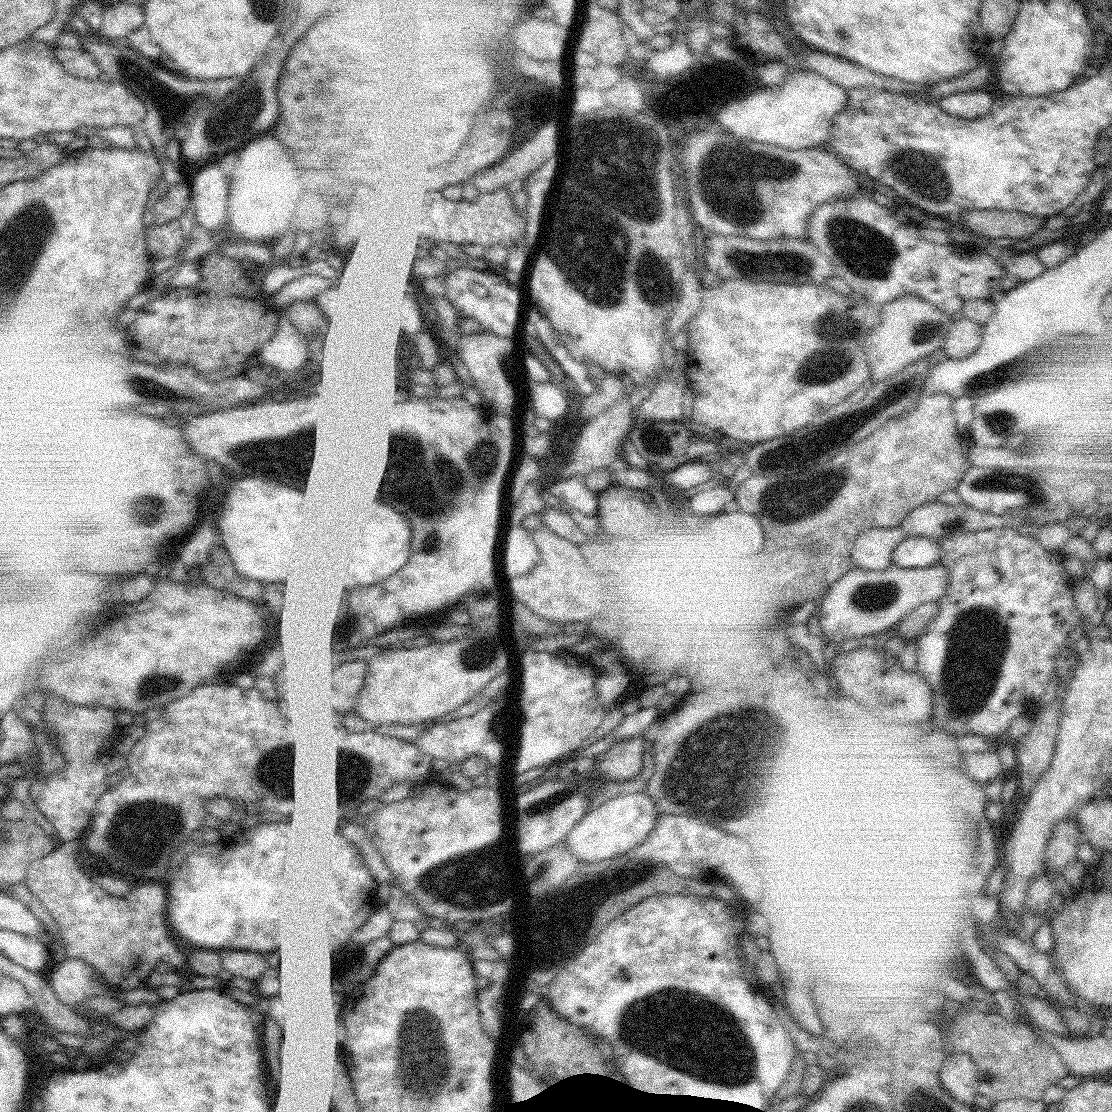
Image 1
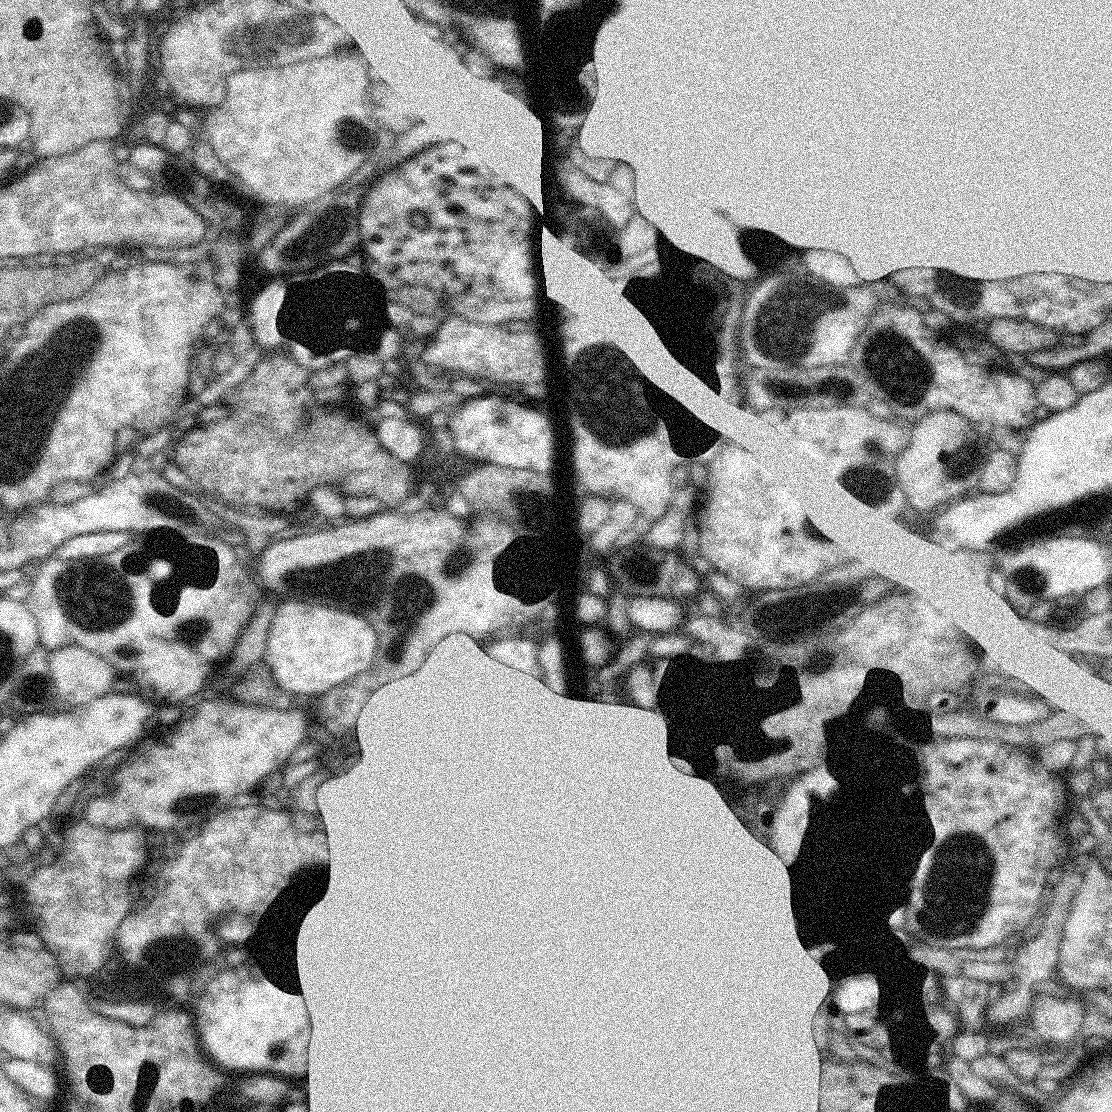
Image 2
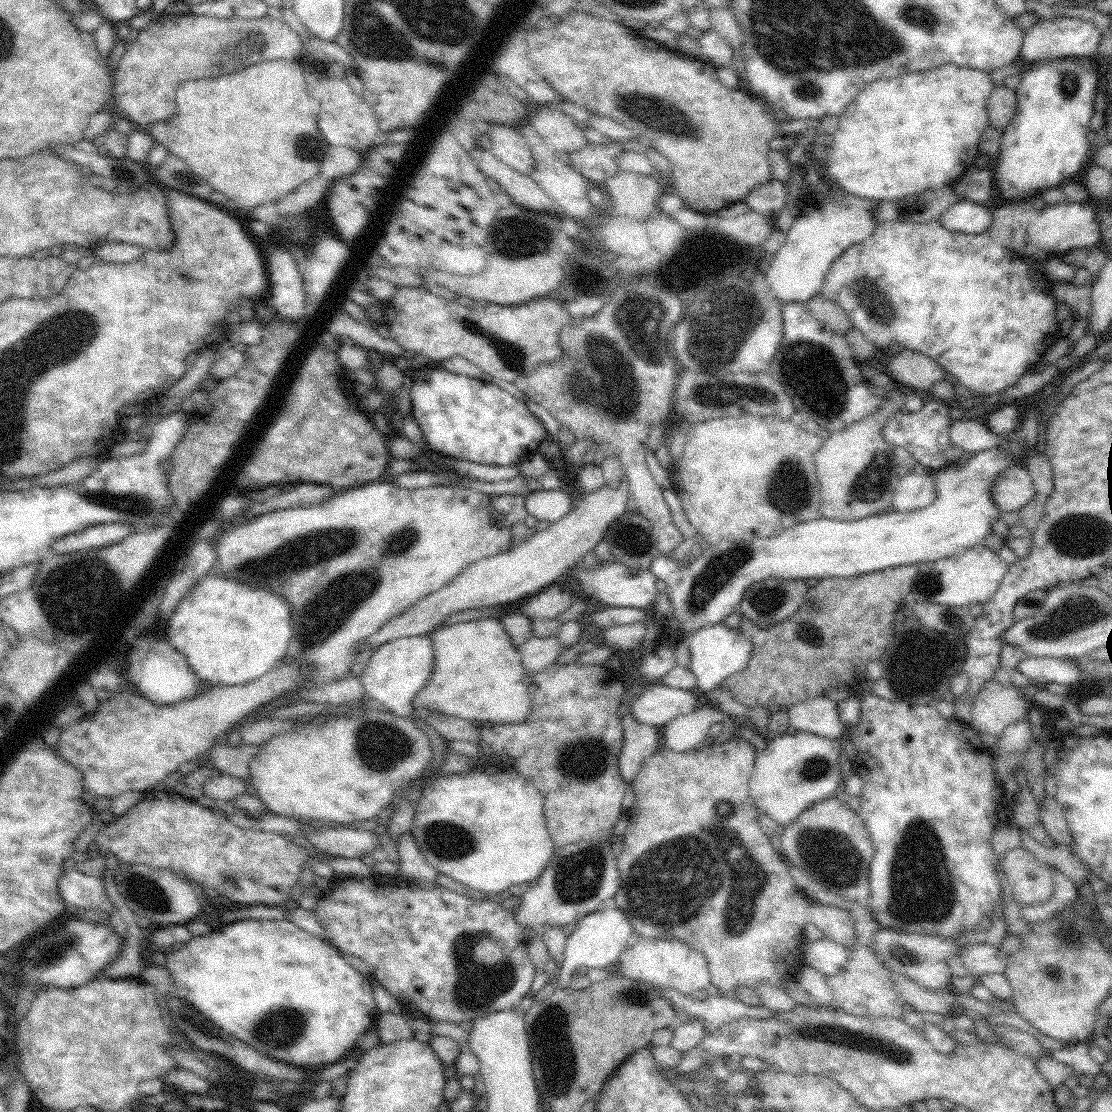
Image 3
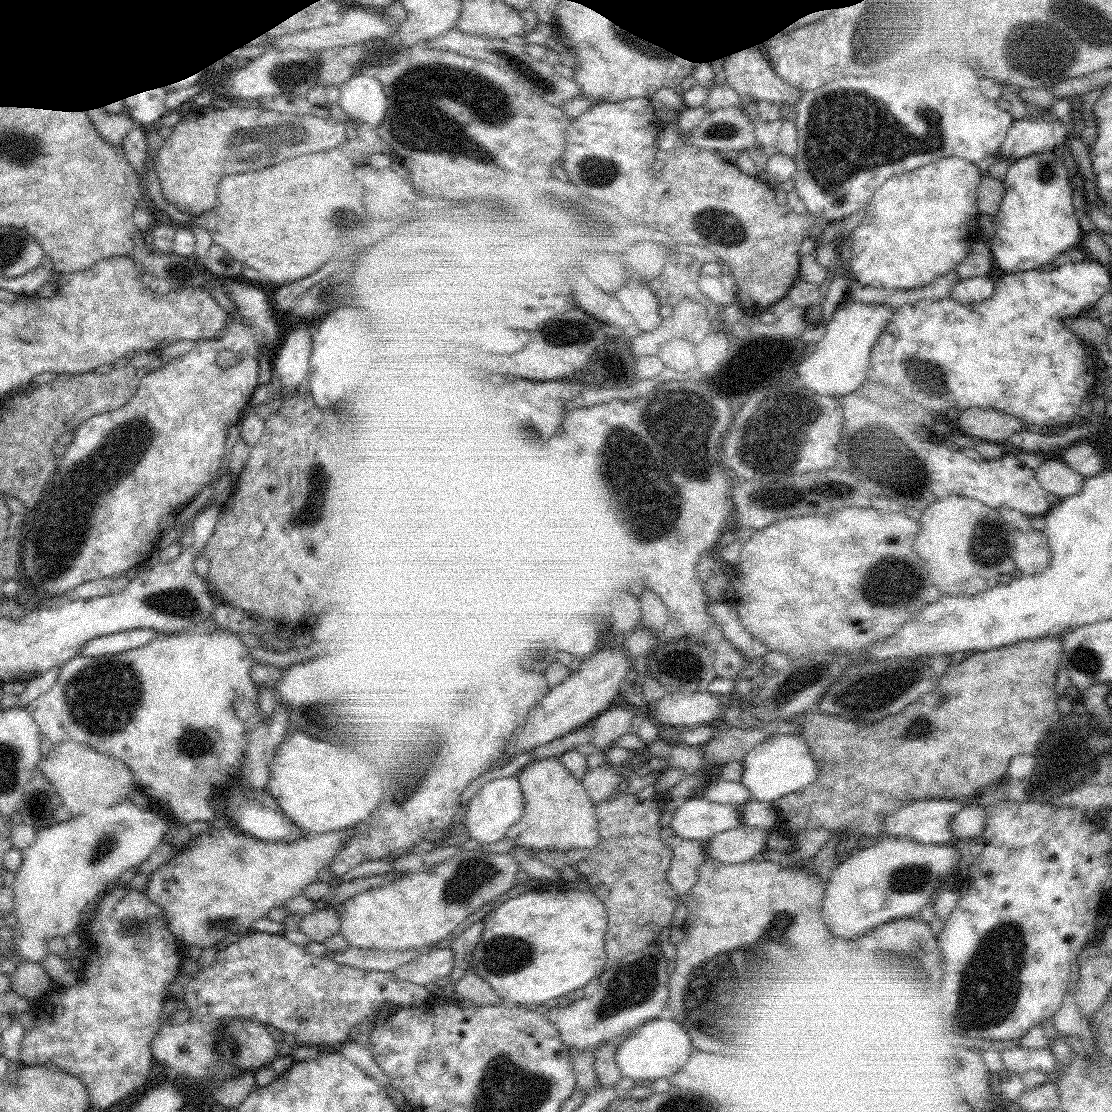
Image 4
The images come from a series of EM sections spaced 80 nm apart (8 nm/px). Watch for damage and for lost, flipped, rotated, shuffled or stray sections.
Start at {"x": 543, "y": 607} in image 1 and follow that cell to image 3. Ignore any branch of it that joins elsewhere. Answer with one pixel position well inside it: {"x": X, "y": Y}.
{"x": 476, "y": 678}

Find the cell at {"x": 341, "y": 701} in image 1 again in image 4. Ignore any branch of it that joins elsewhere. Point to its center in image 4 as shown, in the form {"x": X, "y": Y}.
{"x": 323, "y": 924}

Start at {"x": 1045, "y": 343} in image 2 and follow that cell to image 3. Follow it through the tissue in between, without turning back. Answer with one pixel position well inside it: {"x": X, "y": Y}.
{"x": 914, "y": 370}

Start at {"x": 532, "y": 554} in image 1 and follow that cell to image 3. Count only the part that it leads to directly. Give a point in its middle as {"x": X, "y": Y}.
{"x": 398, "y": 669}

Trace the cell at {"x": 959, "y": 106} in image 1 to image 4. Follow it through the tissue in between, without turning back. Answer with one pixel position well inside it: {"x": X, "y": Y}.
{"x": 974, "y": 288}

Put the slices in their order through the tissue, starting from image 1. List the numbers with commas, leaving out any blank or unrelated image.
1, 2, 4, 3

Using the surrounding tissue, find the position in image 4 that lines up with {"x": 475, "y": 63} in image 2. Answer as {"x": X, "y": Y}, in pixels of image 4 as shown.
{"x": 417, "y": 195}

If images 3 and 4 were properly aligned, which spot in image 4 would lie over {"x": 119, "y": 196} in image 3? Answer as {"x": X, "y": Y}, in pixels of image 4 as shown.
{"x": 170, "y": 289}

